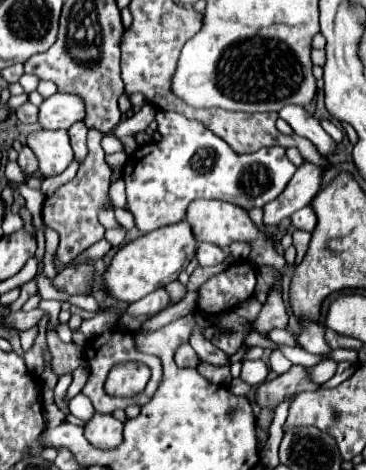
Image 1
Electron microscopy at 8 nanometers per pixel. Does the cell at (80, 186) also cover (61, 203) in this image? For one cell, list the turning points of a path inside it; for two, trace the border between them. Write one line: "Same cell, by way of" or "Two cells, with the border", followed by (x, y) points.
Same cell, by way of (73, 196)

